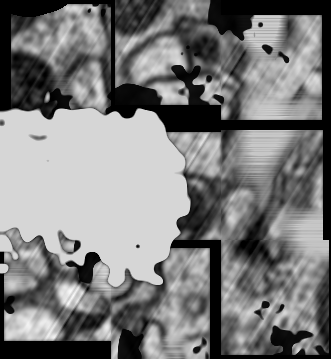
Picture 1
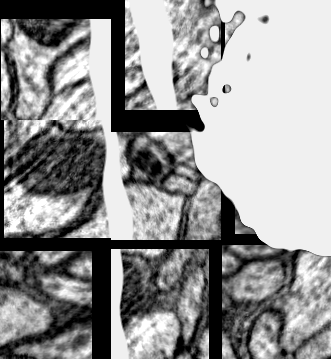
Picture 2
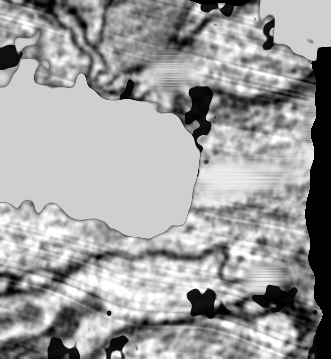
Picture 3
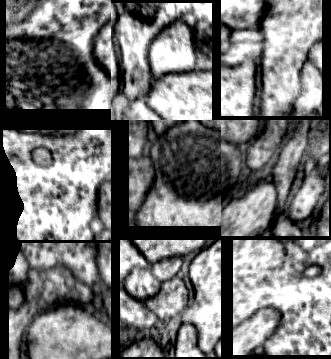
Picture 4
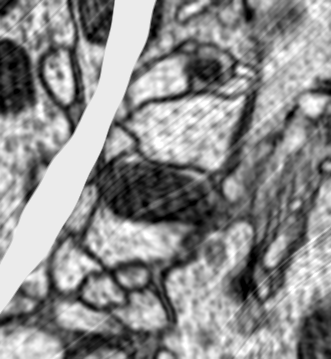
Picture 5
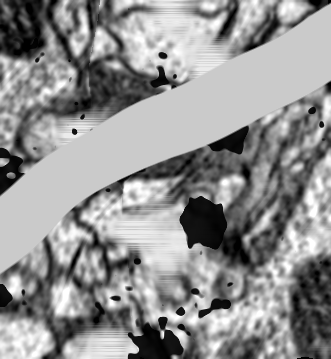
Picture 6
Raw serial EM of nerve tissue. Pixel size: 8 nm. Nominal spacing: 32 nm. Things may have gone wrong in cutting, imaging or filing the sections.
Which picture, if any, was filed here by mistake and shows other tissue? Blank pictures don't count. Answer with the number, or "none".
3

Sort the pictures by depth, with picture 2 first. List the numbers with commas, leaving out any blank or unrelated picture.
2, 4, 5, 1, 6

